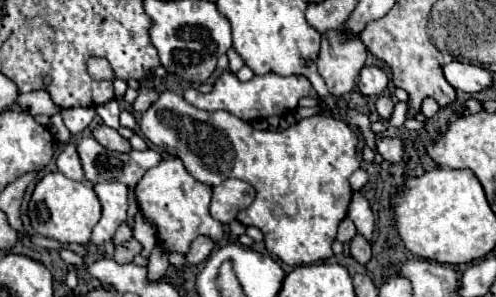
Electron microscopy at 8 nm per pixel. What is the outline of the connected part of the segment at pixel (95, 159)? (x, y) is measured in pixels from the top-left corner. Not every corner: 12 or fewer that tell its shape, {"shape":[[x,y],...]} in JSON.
{"shape":[[93,136],[77,140],[85,178],[137,186],[163,160],[155,150],[115,154]]}

